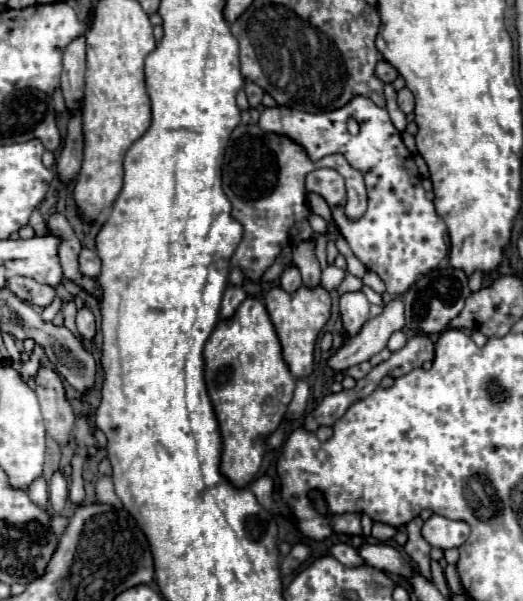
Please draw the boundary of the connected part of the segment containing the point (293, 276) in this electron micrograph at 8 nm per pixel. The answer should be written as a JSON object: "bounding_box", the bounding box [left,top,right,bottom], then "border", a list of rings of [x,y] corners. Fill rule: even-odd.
{"bounding_box":[279,263,303,293],"border":[[[293,263],[287,265],[285,271],[283,271],[283,275],[281,275],[281,279],[279,279],[279,283],[281,283],[281,287],[283,287],[285,291],[289,291],[289,293],[295,291],[295,289],[299,289],[299,287],[303,285],[299,269],[297,269]]]}

